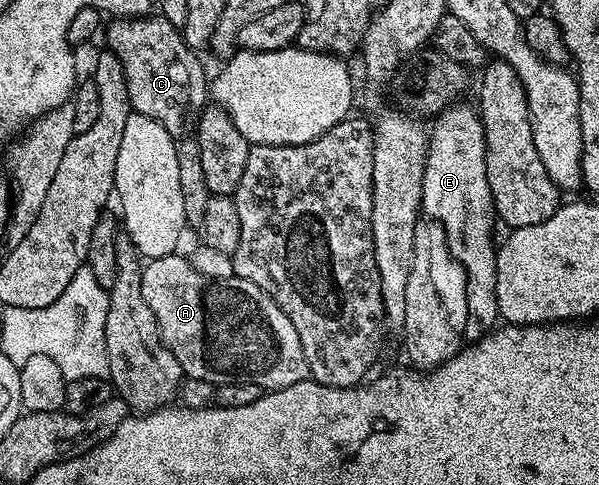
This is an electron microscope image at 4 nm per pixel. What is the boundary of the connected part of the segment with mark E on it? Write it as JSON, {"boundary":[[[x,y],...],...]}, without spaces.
{"boundary":[[[454,102],[448,108],[442,109],[437,113],[432,121],[431,127],[428,129],[427,135],[429,138],[429,149],[425,152],[425,169],[423,170],[423,190],[421,191],[421,212],[428,219],[433,220],[439,226],[443,226],[445,237],[447,238],[447,246],[451,250],[454,258],[460,262],[465,277],[467,278],[467,324],[465,326],[465,340],[472,342],[481,339],[486,332],[493,331],[498,323],[499,317],[497,314],[497,295],[495,294],[495,282],[497,281],[497,250],[498,245],[493,244],[493,224],[495,225],[495,213],[493,210],[493,195],[491,194],[491,186],[487,182],[487,154],[485,153],[485,131],[483,130],[483,122],[481,121],[480,111],[476,107],[468,108],[465,102]]]}

